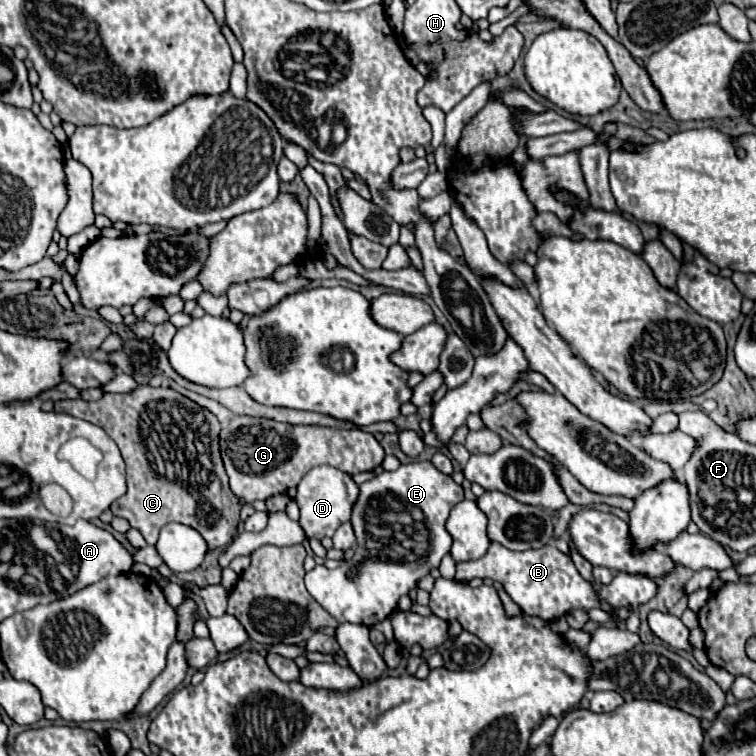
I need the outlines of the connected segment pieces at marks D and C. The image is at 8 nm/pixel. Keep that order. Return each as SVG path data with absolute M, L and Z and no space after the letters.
M318 465L312 467L302 481L298 483L298 493L296 493L296 503L300 507L300 527L304 529L306 537L322 539L322 537L332 537L334 531L344 523L350 521L352 505L358 499L358 485L352 481L352 477L344 471L338 471L336 467L330 465Z
M138 385L130 393L104 393L98 401L64 399L54 405L54 411L62 411L102 427L108 437L120 447L122 459L126 463L128 489L120 499L110 505L110 511L118 517L128 519L132 527L140 529L148 545L156 545L160 529L172 521L190 525L200 531L202 537L208 541L208 549L226 547L238 535L242 503L238 503L238 499L234 499L234 493L230 491L228 475L224 471L218 449L220 423L208 409L190 403L186 397L182 397L170 387Z

